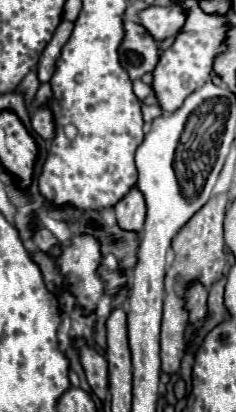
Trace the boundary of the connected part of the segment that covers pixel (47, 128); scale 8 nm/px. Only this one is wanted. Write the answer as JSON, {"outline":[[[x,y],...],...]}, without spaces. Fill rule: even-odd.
{"outline":[[[38,108],[38,112],[32,116],[32,128],[44,138],[52,140],[54,138],[54,116],[50,108]]]}

